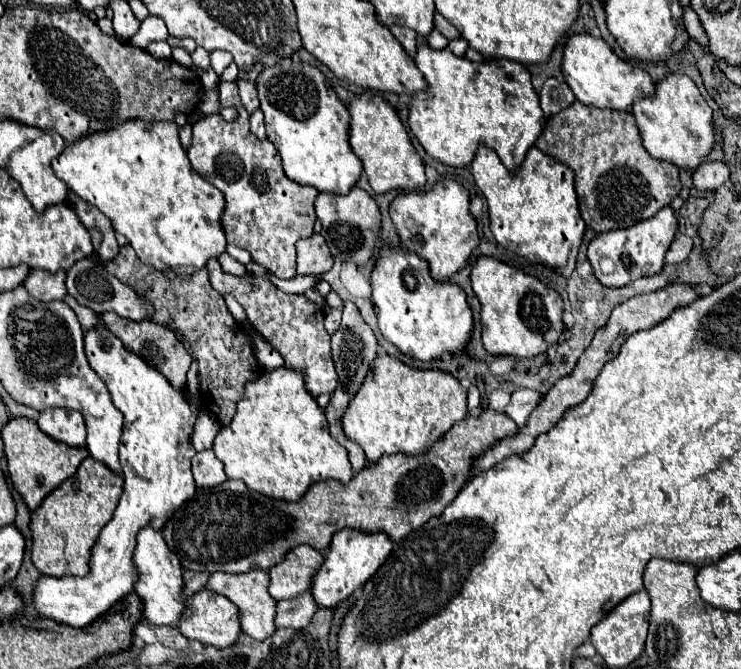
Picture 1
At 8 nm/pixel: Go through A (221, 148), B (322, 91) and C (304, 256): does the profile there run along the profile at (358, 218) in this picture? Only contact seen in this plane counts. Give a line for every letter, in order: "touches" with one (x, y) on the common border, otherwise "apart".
A: touches (313, 205)
B: touches (338, 193)
C: touches (326, 245)

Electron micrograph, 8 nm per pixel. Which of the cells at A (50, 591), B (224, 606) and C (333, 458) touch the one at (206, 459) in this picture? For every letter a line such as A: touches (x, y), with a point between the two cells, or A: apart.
A: touches (191, 470)
B: apart
C: touches (221, 461)

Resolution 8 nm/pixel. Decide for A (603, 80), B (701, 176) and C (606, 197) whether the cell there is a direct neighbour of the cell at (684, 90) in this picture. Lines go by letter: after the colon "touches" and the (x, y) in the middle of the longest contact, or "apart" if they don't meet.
A: touches (644, 95)
B: touches (698, 165)
C: touches (644, 145)

